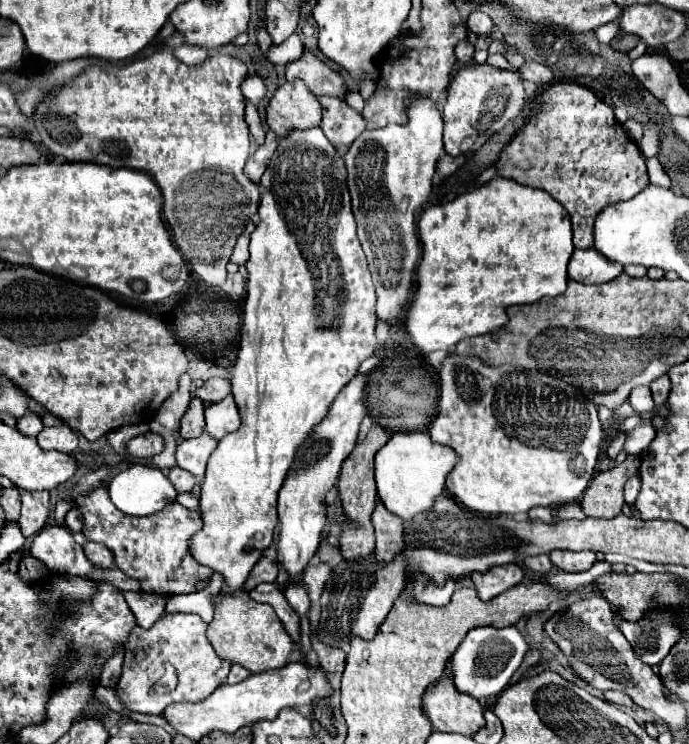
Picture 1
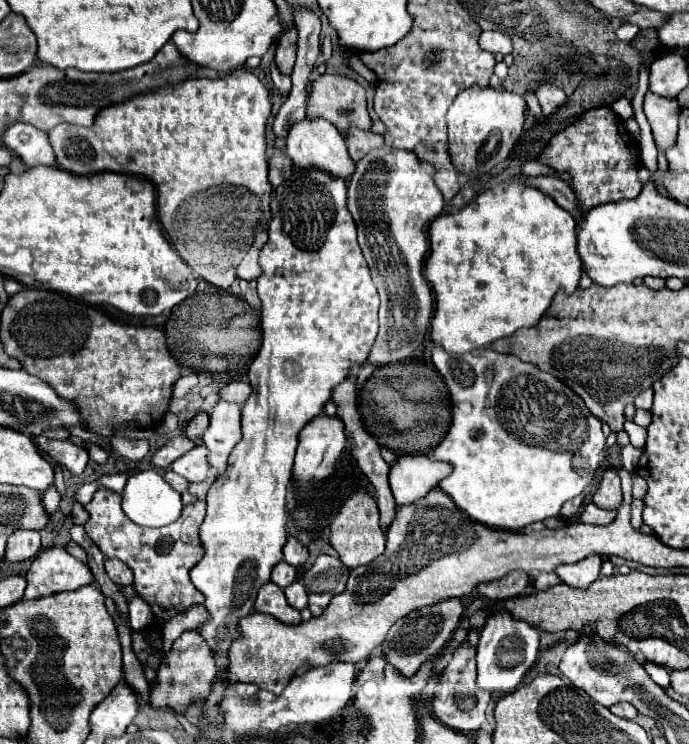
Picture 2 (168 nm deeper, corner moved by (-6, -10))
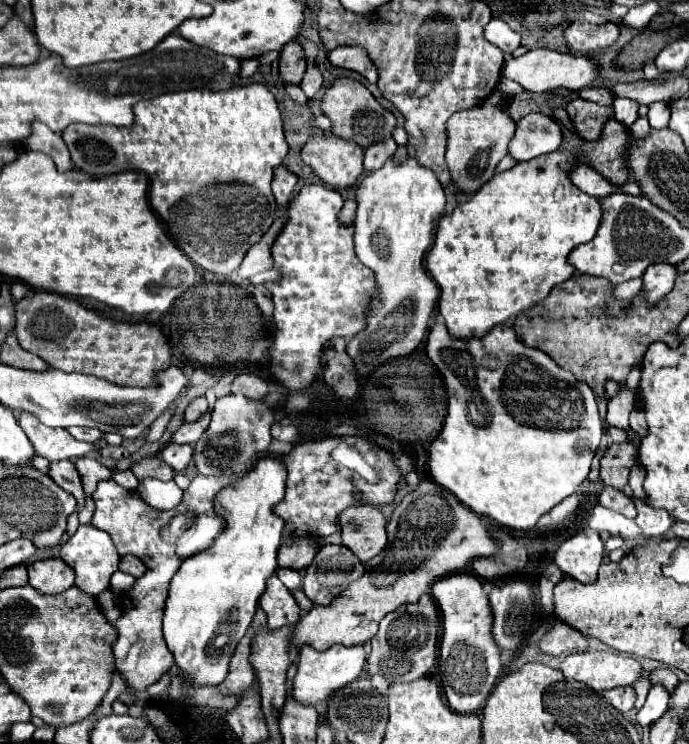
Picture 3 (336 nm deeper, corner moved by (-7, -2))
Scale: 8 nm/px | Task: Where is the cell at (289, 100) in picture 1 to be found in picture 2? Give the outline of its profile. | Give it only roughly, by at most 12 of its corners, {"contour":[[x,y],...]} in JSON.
{"contour":[[324,119],[288,133],[296,167],[348,181],[356,169],[344,137]]}

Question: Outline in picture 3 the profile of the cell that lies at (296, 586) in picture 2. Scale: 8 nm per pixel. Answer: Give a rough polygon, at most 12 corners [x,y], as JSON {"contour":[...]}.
{"contour":[[277,569],[277,577],[291,593],[301,587],[293,569]]}

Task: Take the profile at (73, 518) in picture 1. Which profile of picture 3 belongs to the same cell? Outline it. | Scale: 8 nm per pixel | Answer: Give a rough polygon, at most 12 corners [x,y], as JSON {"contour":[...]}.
{"contour":[[69,459],[53,461],[49,477],[85,505],[79,473]]}

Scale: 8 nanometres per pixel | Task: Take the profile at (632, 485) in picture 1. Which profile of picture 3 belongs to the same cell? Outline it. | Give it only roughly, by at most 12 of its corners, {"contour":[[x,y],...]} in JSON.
{"contour":[[633,497],[635,523],[647,537],[669,531],[673,521],[665,511],[653,509]]}

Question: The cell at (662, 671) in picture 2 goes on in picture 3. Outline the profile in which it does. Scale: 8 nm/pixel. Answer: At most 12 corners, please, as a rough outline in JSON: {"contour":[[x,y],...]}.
{"contour":[[659,683],[649,689],[637,723],[651,725],[669,709],[671,693]]}

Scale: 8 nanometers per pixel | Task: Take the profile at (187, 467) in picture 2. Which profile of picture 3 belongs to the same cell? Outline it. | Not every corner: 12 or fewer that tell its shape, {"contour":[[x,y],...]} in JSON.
{"contour":[[169,443],[161,451],[177,473],[193,463],[193,445]]}

